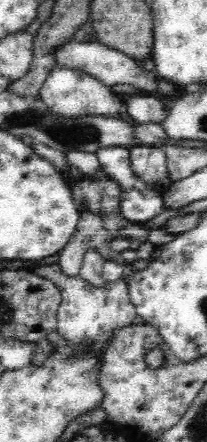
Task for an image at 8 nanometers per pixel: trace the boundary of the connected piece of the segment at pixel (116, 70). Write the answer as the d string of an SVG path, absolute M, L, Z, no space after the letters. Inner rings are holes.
M67 40L65 44L57 46L53 52L53 62L60 68L77 68L82 72L93 76L96 80L99 80L104 86L112 88L116 84L129 84L129 86L135 86L139 88L142 94L155 94L158 91L157 81L154 80L152 74L145 74L142 72L142 68L137 65L137 61L123 54L121 51L109 48L106 44L96 40L95 42L77 42L73 40Z

